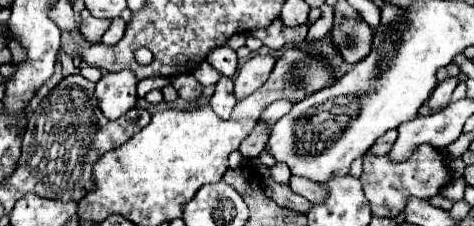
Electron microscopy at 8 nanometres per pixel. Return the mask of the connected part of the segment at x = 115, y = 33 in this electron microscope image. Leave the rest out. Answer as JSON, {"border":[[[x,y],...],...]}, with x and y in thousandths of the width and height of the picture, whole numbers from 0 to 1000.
{"border":[[[255,75],[236,84],[228,146],[215,155],[215,190],[224,190],[224,199],[245,199],[245,190],[253,181],[253,164],[262,159],[266,115],[268,102]]]}

